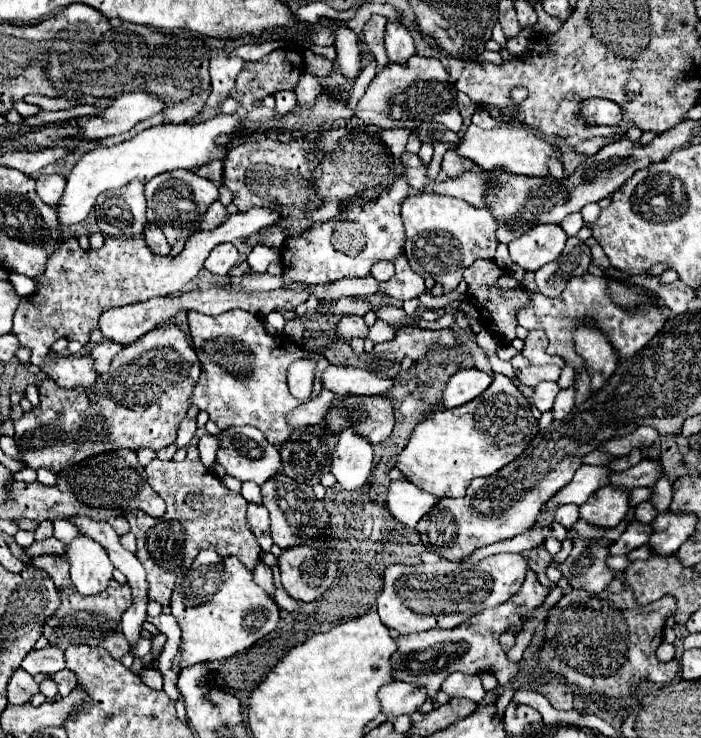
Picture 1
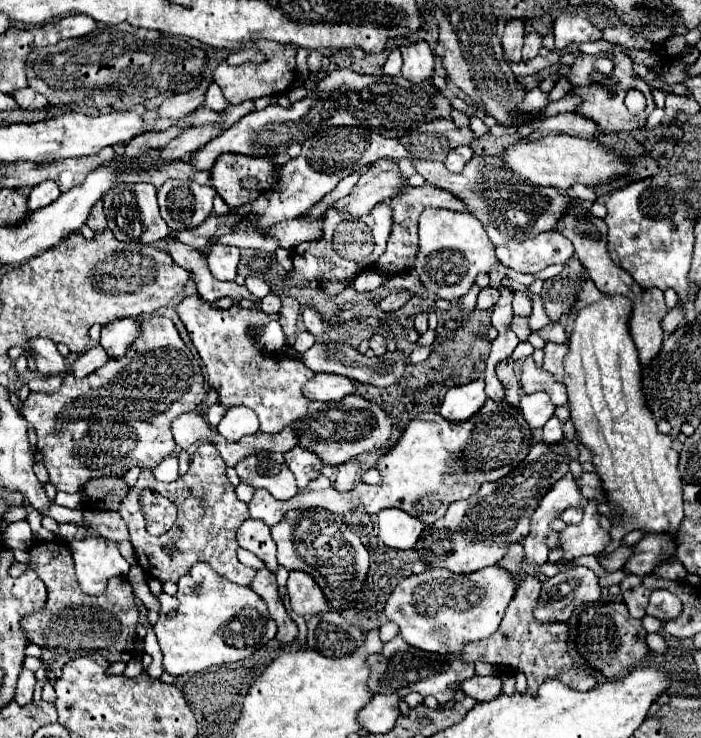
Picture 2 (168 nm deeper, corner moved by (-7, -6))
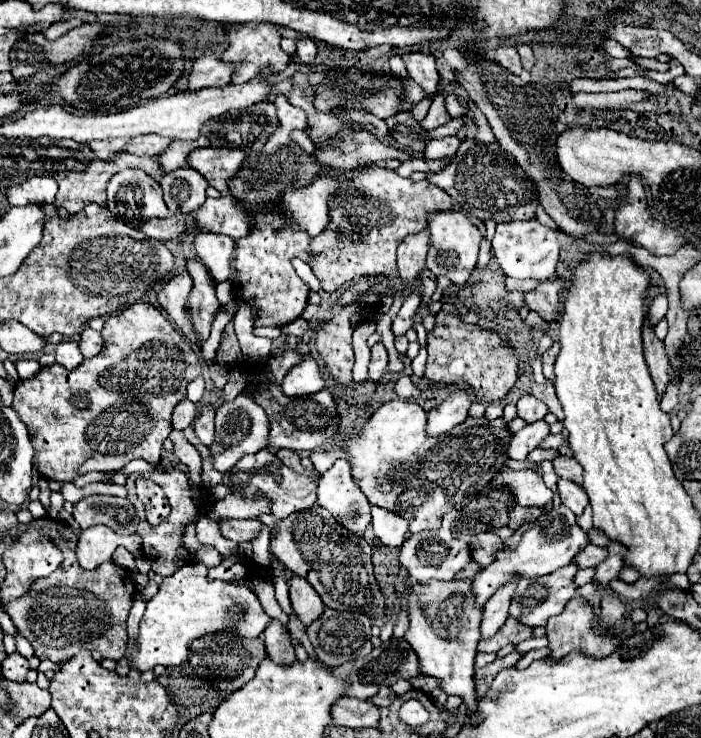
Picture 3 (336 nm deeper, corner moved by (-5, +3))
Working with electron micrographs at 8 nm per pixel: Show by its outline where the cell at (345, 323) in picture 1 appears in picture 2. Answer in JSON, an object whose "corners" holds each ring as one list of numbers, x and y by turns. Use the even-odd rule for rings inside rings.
{"corners":[[377,332,369,334,369,346,371,346,371,350,375,350,375,356,383,356,383,352,387,350,385,338,381,334,377,334]]}

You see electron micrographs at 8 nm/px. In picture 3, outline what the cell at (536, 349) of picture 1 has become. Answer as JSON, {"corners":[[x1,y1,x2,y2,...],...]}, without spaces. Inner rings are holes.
{"corners":[[553,343,553,347,549,349,549,351,545,351,541,357,543,357,543,375,547,377,547,379,551,379,553,381,553,363,555,363,555,359,557,359,557,353,559,353,559,343]]}

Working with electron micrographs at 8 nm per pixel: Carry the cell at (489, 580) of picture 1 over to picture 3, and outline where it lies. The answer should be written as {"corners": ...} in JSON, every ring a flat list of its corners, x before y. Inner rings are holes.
{"corners":[[433,579,429,585,417,583,409,593,409,631,405,641,417,653,421,673,435,677,439,681,439,689,447,695,461,697,467,717,473,717,473,711,477,711,477,701,481,699,475,689,475,655,481,639,481,615,483,611,475,607,469,579,447,583]]}

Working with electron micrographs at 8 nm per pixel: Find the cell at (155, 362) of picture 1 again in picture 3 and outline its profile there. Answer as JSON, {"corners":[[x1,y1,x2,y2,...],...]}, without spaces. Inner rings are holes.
{"corners":[[133,303,109,315,101,335,105,341,103,351,83,361,77,369,67,371,53,363,29,379,19,379,15,385,11,407,29,429,35,465,45,479,67,483,89,471,109,473,123,469,133,459,145,459,151,465,159,463,163,441,171,433,171,413,187,397,187,385,201,375,199,355,193,345,155,305]]}

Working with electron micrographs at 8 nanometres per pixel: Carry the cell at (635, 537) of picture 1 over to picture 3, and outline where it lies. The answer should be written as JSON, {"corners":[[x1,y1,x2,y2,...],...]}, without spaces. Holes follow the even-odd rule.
{"corners":[[587,545,581,553,577,553,577,559,573,559,573,563,579,569,585,569,585,567,597,567,603,559,605,559,605,547]]}

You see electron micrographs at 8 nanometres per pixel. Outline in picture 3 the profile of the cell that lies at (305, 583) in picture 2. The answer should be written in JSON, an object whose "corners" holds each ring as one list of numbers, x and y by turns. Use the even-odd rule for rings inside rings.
{"corners":[[295,575,293,581,289,581,289,593,291,593,293,611,305,627,311,621,315,621,315,617,321,617,325,605,321,601,321,597,317,597,317,591,313,587,309,587,309,583,305,583,305,579]]}

